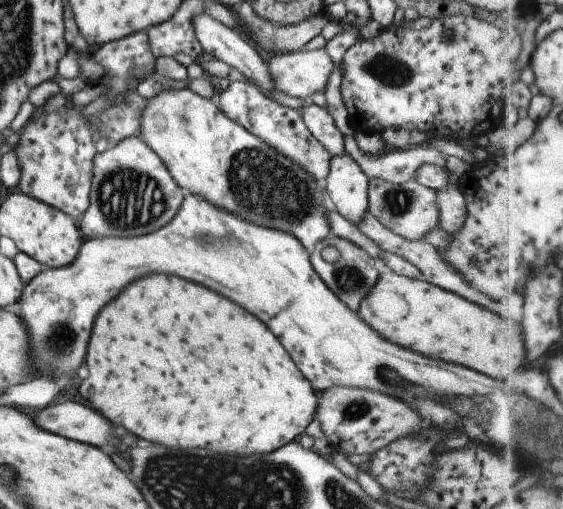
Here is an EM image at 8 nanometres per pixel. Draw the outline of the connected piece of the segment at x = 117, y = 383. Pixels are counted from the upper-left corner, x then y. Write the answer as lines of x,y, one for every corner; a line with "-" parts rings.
148,274
144,278
138,278
130,282
126,288
122,288
122,294
112,298
106,306
100,308
100,312
94,318
94,336
90,338
88,344
88,354
86,354
86,370
88,376
79,382
78,394
82,400
104,414
114,426
122,426
128,432
160,444
164,448
174,448
174,450
188,450
188,448
212,448
222,454
264,454
270,450
280,448
286,442
298,439
304,433
308,421
315,414
317,407
318,393
304,380
304,376
296,370
284,348
276,342
276,338
266,330
264,324
260,324
254,316
244,312
240,306
232,304
228,298
198,286
194,282
182,280
178,276
166,276
166,274

